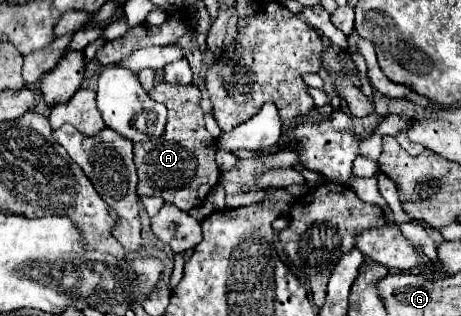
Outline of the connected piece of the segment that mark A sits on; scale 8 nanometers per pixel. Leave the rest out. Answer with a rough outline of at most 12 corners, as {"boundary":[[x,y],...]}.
{"boundary":[[201,91],[149,95],[165,135],[135,145],[137,193],[191,211],[217,187]]}

